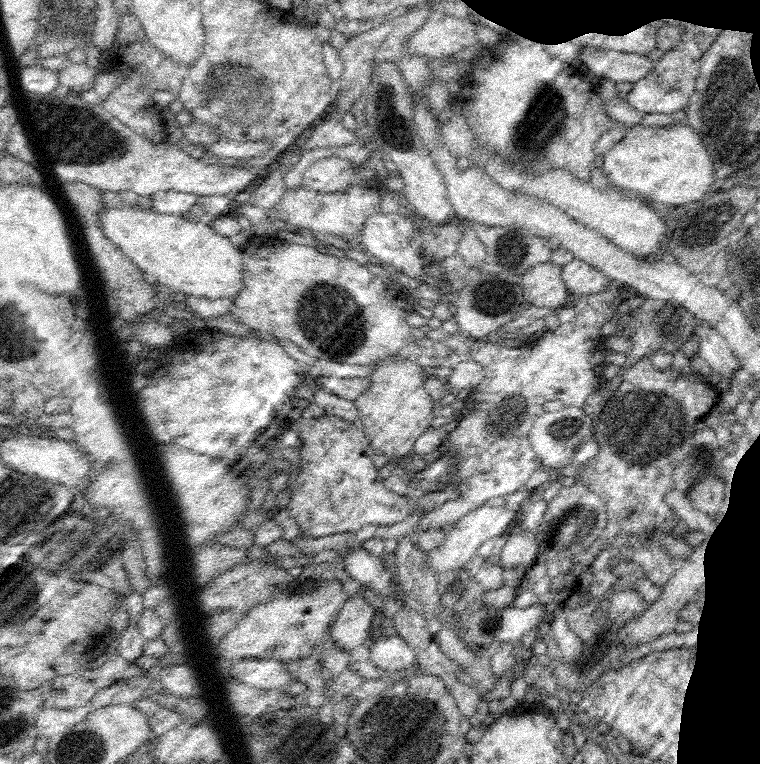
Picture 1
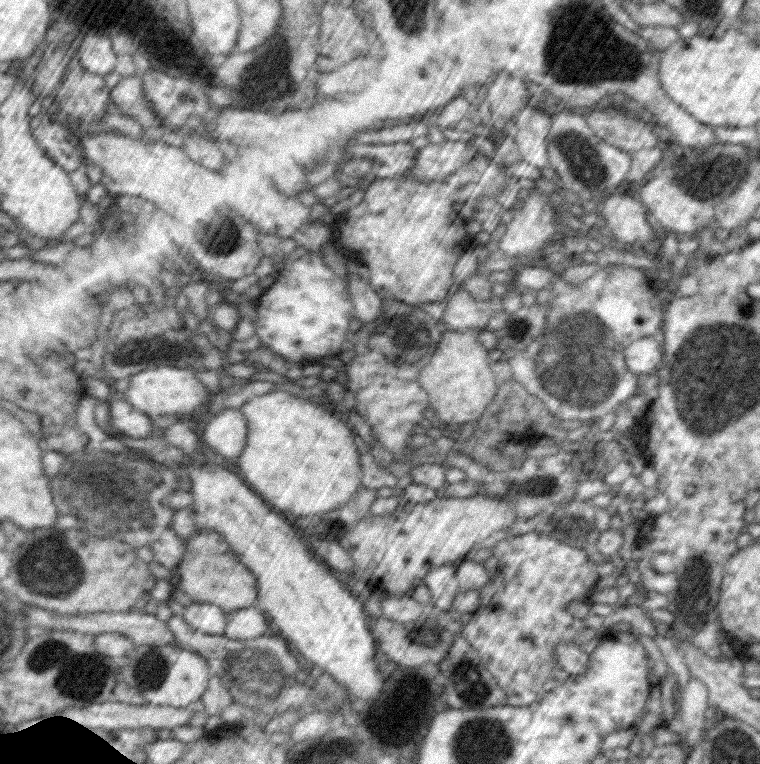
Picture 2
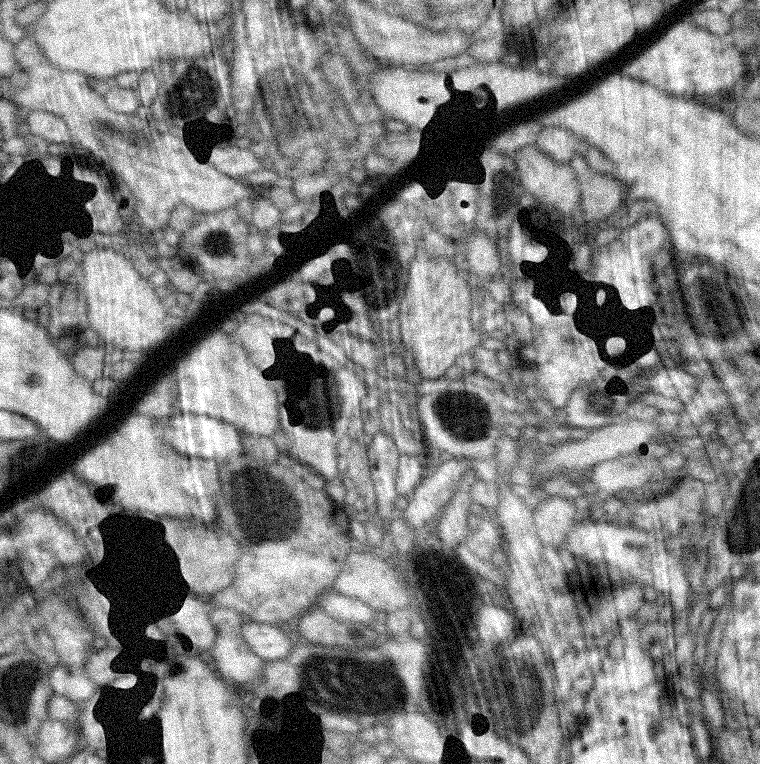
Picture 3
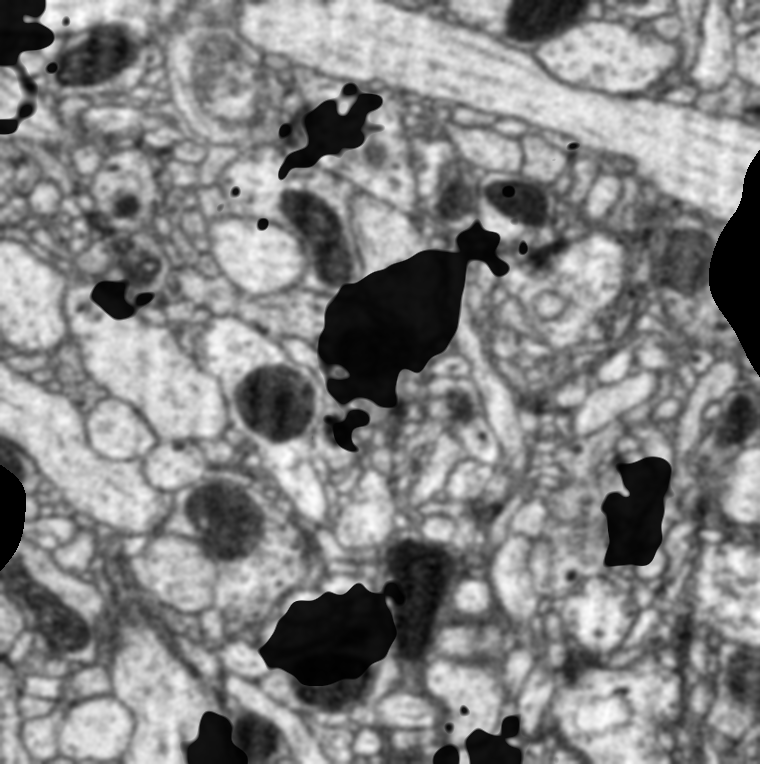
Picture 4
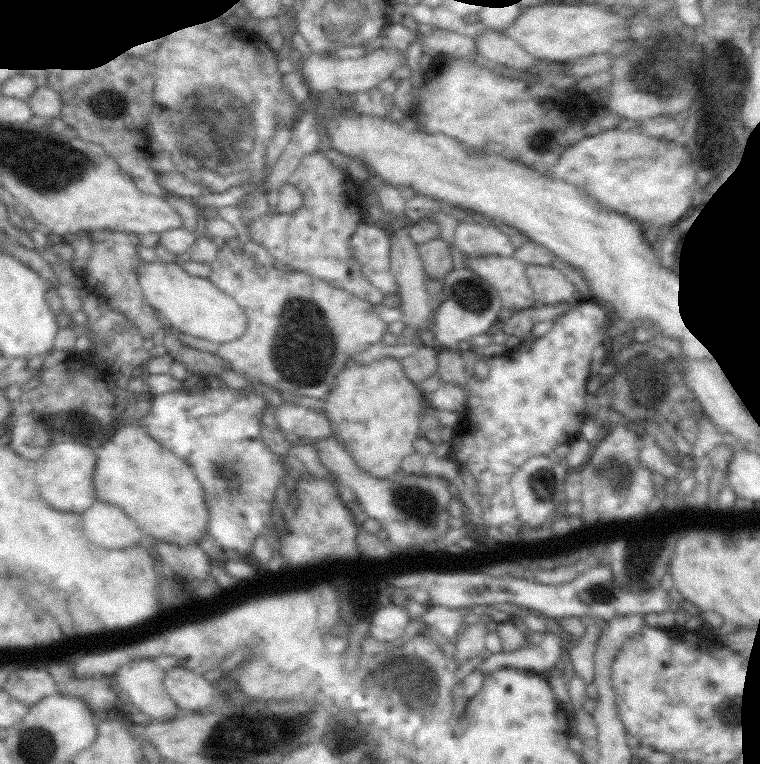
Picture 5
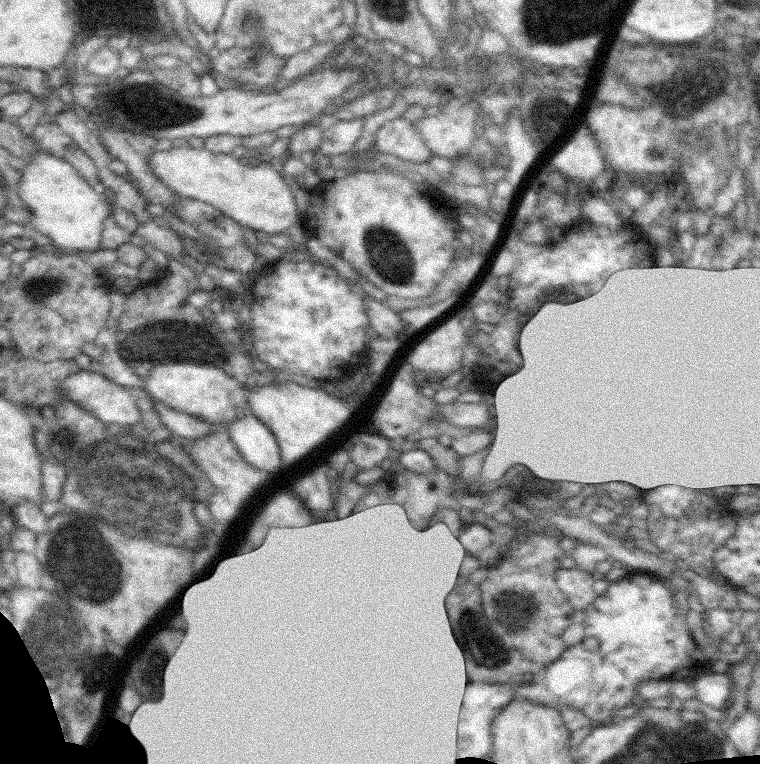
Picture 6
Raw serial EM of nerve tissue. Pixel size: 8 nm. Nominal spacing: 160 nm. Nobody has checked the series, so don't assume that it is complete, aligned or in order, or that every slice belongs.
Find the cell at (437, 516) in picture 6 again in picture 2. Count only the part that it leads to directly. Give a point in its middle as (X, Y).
(442, 583)

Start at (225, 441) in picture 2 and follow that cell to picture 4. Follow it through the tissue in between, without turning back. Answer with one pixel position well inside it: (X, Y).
(171, 465)

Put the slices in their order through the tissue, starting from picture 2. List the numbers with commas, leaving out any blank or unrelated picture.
2, 6, 1, 5, 3, 4

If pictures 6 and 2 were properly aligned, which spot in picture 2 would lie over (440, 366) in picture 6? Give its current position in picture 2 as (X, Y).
(463, 392)

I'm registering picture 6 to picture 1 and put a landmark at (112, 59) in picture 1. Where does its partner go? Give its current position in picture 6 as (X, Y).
(153, 21)

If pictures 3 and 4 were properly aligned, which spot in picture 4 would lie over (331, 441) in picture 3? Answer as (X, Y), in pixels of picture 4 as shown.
(303, 453)

